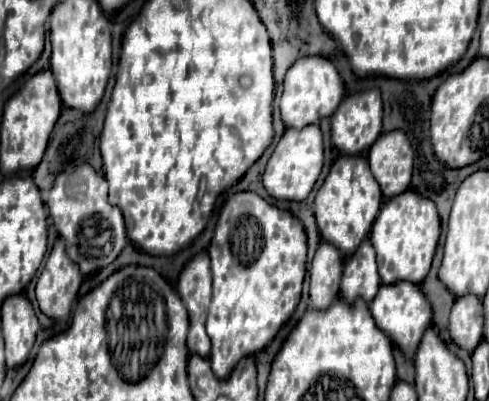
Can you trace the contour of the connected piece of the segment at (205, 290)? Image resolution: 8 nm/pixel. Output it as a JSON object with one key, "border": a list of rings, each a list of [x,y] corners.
{"border":[[[203,251],[199,255],[195,255],[181,271],[179,281],[177,281],[177,291],[189,311],[189,335],[187,335],[187,347],[189,351],[197,351],[197,355],[209,355],[211,351],[211,341],[209,335],[205,331],[205,317],[207,317],[207,309],[209,309],[209,301],[211,301],[211,275],[209,275],[209,255]]]}

